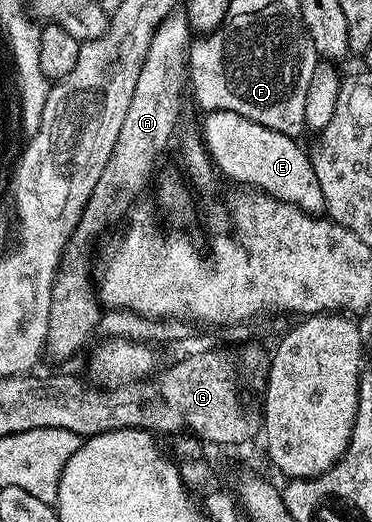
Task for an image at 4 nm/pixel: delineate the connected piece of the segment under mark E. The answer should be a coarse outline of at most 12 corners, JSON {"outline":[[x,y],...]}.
{"outline":[[228,110],[199,132],[222,175],[307,214],[326,211],[292,135]]}

